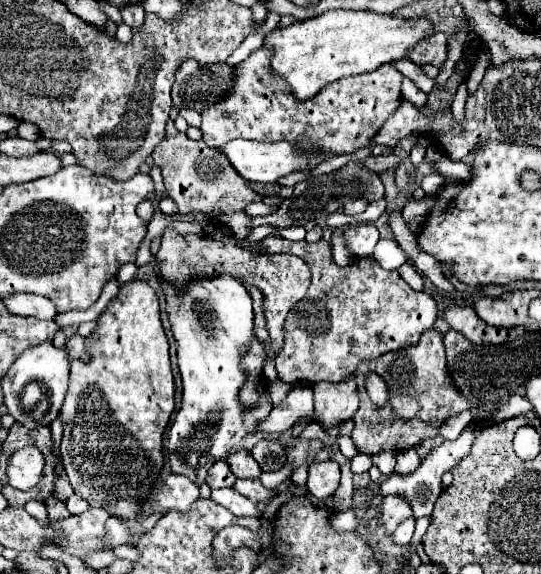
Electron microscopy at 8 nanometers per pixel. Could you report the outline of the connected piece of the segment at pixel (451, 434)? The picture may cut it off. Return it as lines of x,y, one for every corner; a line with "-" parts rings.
465,411
461,417
455,417
455,419
447,421
447,423
443,423
443,427
441,427
439,433
441,433
443,439
447,439
447,441
455,441
467,425
469,425
469,411

